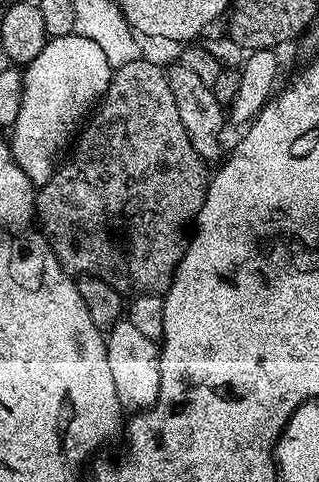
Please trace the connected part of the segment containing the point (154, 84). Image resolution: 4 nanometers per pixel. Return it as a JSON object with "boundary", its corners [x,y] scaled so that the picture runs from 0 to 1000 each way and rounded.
{"boundary":[[[436,118],[426,127],[401,127],[401,135],[367,141],[348,160],[329,197],[304,216],[301,228],[279,241],[276,253],[254,266],[226,311],[219,332],[169,357],[169,365],[129,382],[113,396],[113,461],[188,550],[223,573],[298,571],[351,591],[364,602],[423,612],[508,612],[533,598],[533,583],[545,575],[545,560],[583,523],[589,490],[602,479],[602,465],[618,456],[627,434],[639,425],[646,390],[652,386],[649,332],[627,328],[614,309],[602,309],[602,293],[589,293],[589,276],[577,276],[577,251],[564,251],[564,232],[552,228],[552,201],[539,201],[539,185],[527,176],[527,154],[505,147],[476,124]]]}

